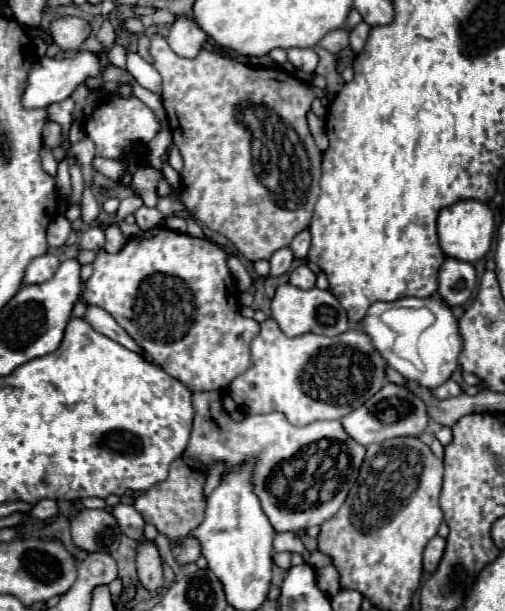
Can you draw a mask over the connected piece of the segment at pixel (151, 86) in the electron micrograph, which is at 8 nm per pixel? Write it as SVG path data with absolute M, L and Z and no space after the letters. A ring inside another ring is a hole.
M127 53L127 71L137 79L139 85L143 85L143 87L151 92L161 95L159 73L139 53Z

